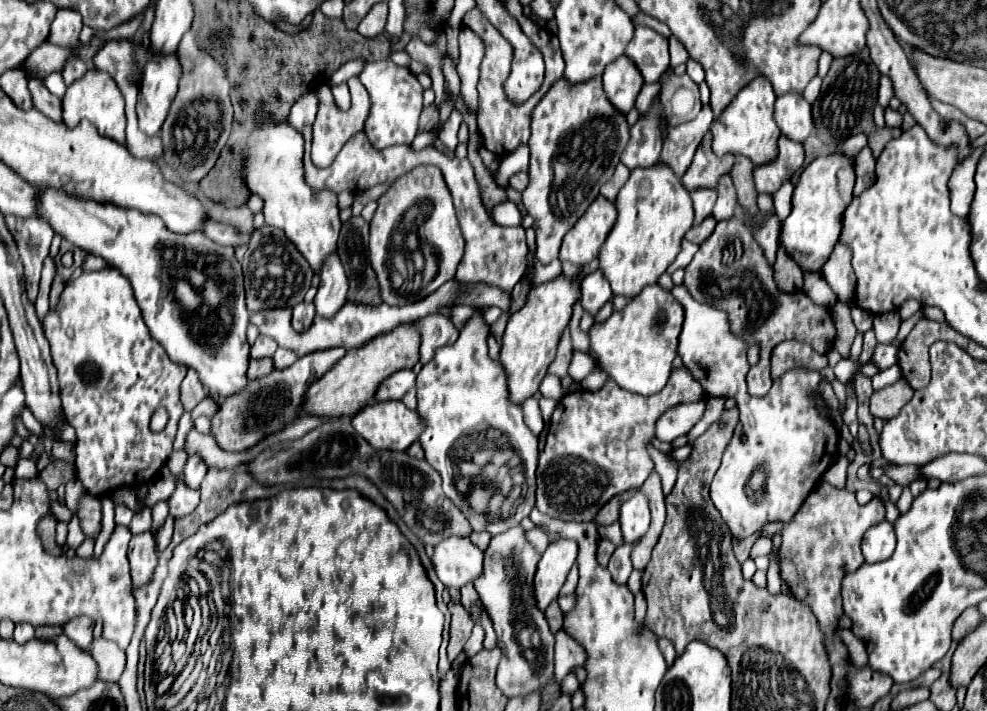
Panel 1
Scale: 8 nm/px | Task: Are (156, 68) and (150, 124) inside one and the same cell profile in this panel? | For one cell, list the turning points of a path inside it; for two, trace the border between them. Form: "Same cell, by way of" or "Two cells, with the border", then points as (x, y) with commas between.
Same cell, by way of (152, 100)

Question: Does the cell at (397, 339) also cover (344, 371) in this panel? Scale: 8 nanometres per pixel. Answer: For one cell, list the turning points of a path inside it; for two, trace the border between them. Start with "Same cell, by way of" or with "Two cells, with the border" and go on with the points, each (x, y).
Same cell, by way of (372, 363)

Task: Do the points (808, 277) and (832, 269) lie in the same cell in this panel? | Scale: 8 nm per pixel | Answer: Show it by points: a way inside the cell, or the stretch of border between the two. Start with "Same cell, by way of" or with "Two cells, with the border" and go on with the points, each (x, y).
Two cells, with the border (821, 271), (823, 278), (827, 281), (827, 284), (831, 286), (833, 292), (835, 292), (835, 294), (837, 295), (838, 301)

